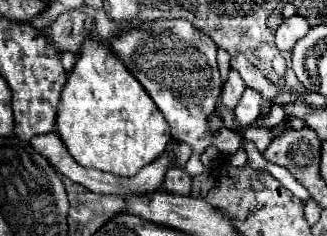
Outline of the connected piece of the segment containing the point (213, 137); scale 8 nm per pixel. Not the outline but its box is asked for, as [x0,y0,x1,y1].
[109,19,311,201]

